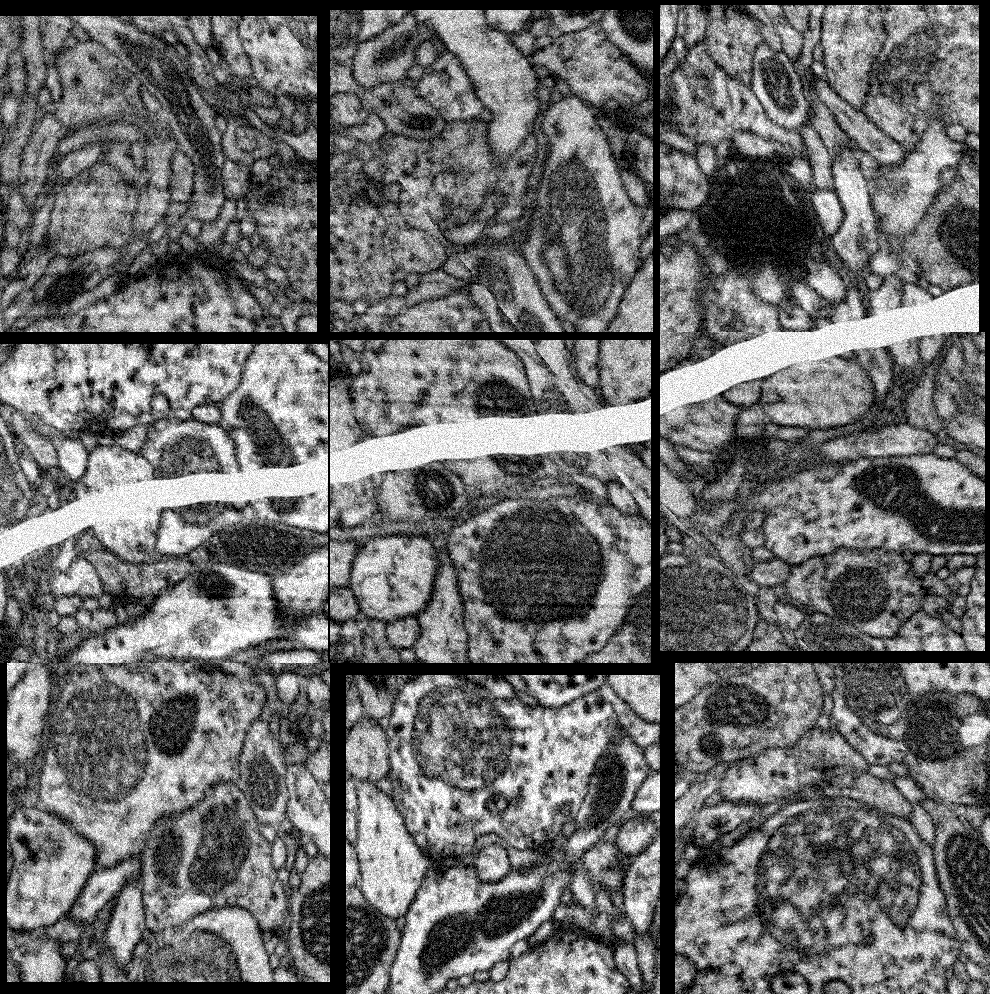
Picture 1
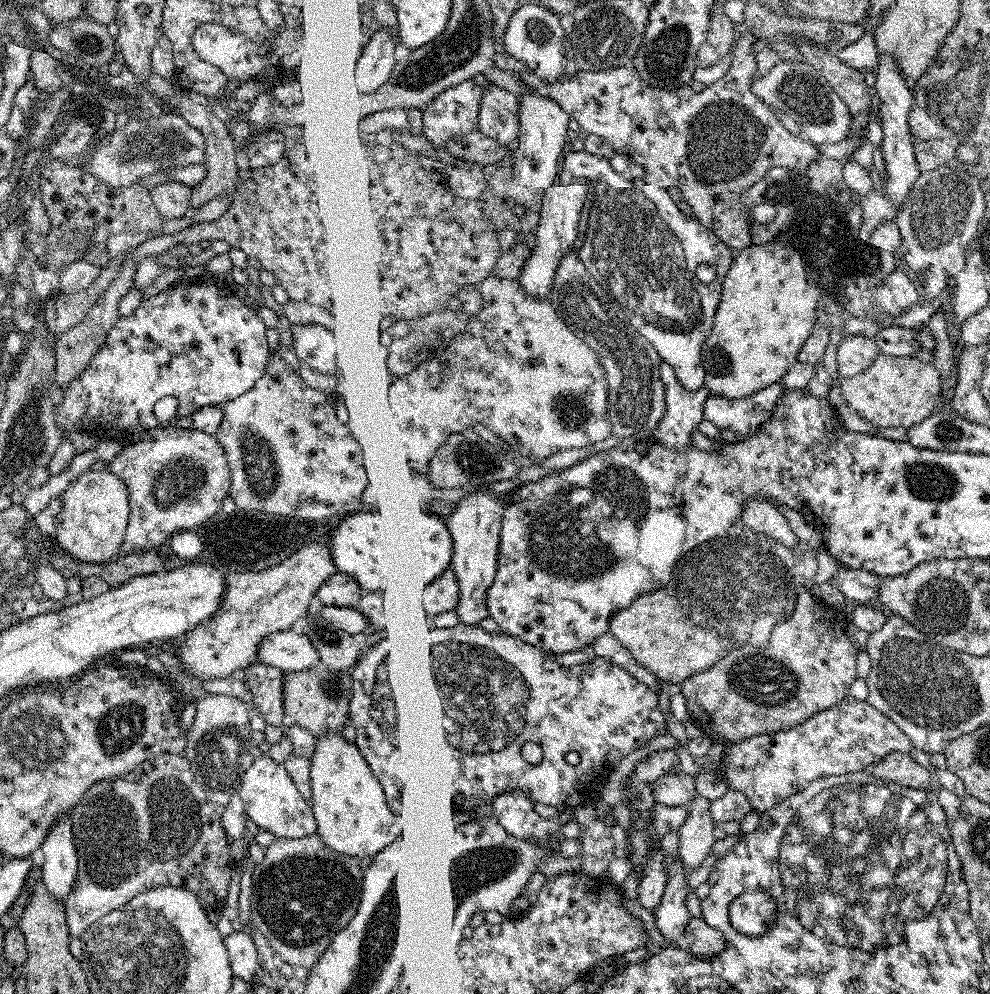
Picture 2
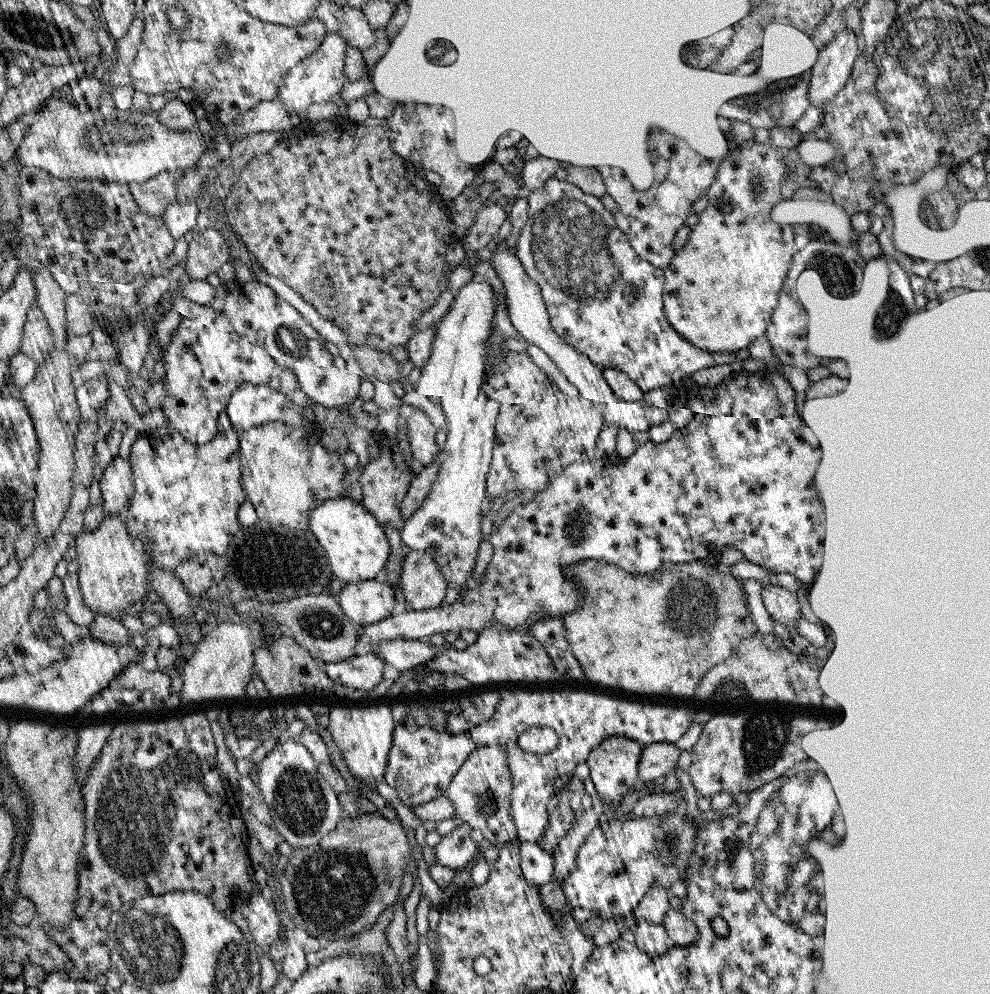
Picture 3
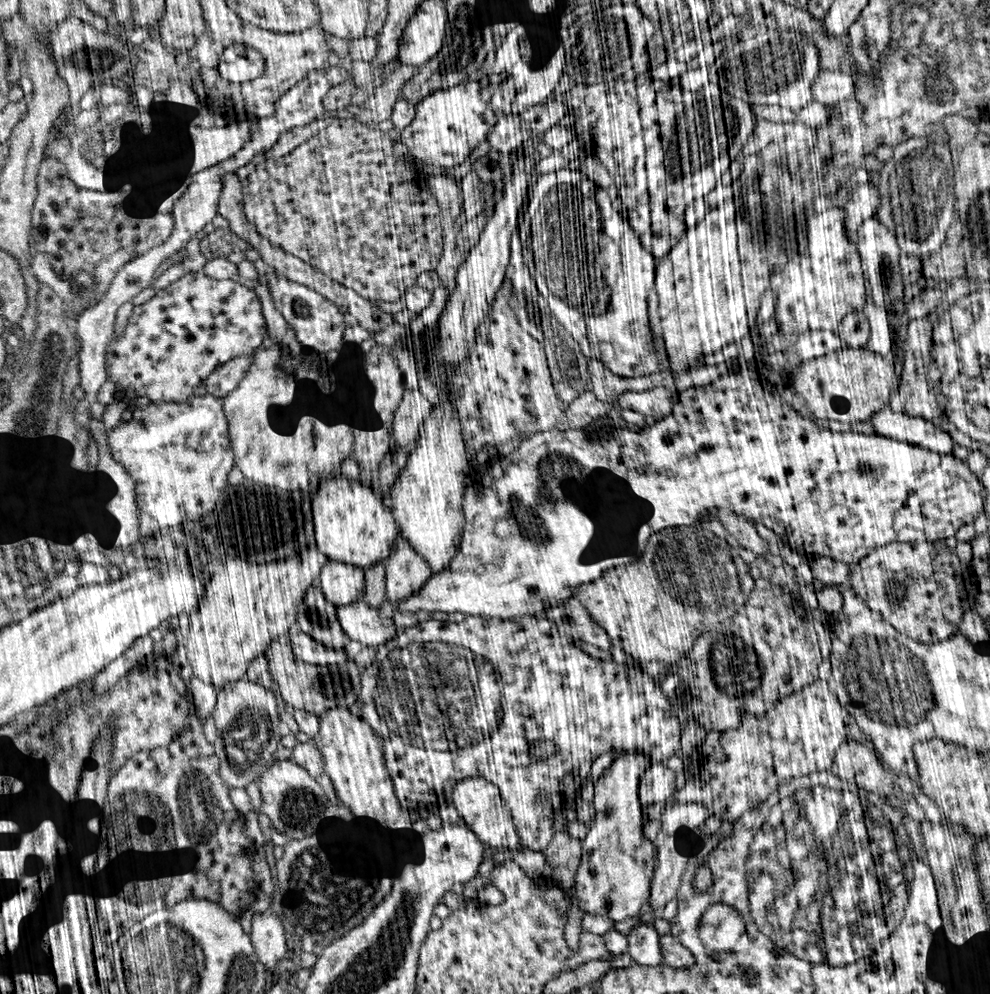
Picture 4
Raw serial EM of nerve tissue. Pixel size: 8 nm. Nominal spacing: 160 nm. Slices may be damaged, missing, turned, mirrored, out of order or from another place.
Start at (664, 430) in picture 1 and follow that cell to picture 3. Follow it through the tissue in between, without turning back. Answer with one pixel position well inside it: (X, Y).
(525, 306)

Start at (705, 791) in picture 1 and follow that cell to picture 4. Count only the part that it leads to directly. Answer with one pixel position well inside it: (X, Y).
(671, 860)

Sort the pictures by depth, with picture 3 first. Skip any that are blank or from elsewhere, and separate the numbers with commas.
3, 4, 2, 1

